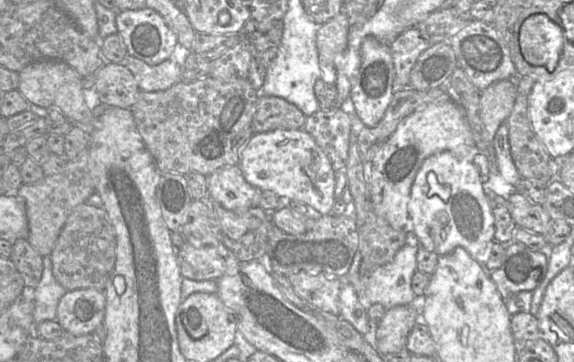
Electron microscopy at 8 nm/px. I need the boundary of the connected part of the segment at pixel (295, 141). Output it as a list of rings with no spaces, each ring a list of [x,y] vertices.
[[[275,129],[253,134],[240,152],[238,163],[245,180],[258,191],[270,191],[285,201],[299,201],[312,207],[321,215],[331,214],[335,204],[335,171],[324,151],[305,130]]]

